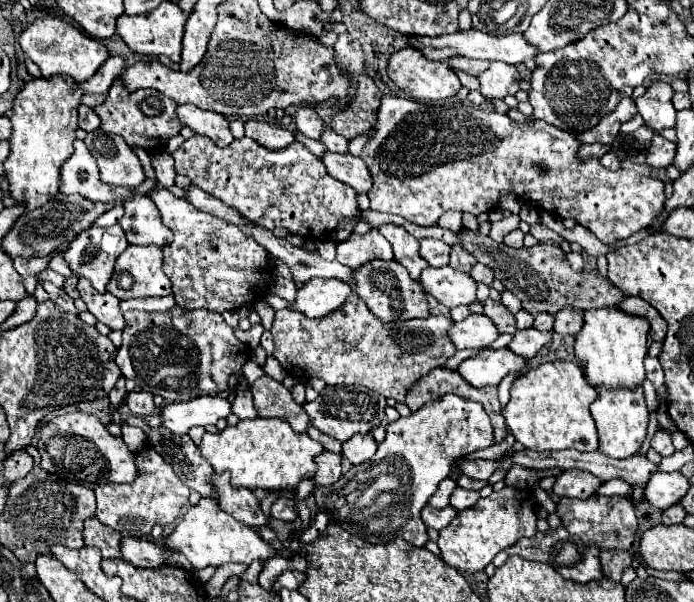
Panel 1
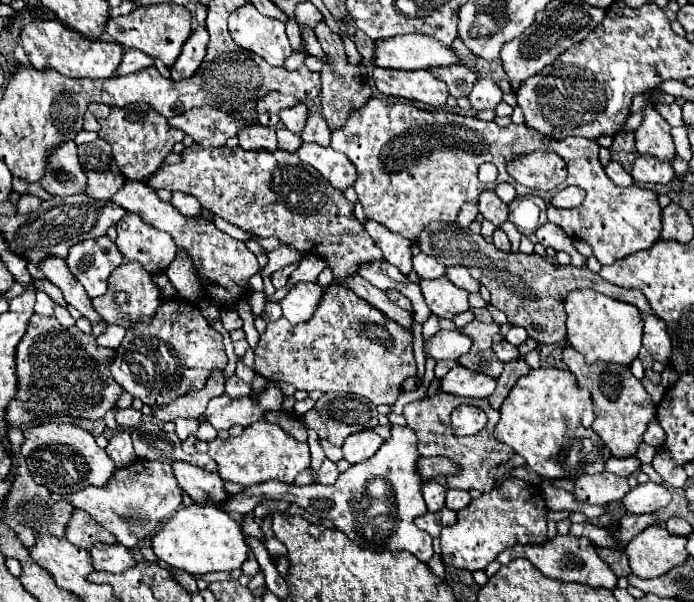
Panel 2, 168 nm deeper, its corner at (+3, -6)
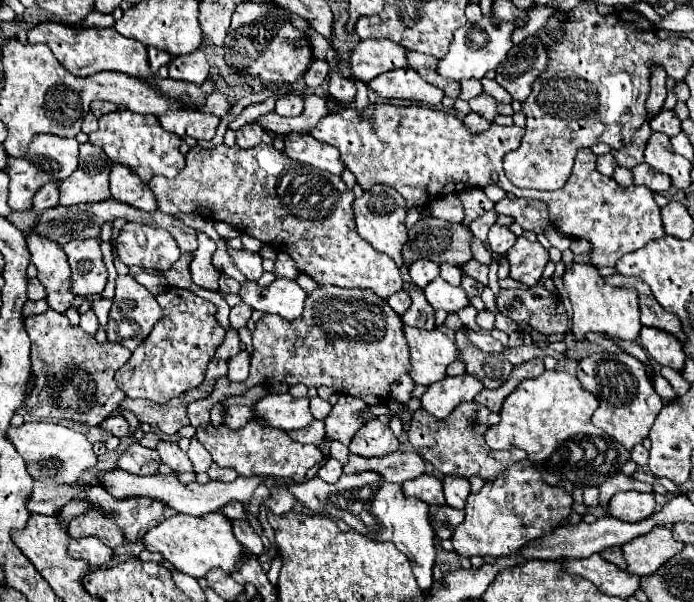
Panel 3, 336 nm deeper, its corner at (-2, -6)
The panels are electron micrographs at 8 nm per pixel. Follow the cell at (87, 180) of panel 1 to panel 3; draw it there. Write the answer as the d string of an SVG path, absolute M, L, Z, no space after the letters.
M36 135L28 155L24 159L8 157L8 175L10 175L10 199L8 205L14 211L26 211L32 207L32 197L36 191L40 191L50 181L64 181L76 171L78 165L78 141L76 139L64 139L56 135Z

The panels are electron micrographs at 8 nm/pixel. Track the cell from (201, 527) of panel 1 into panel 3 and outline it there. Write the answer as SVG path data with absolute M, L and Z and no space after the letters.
M222 511L208 513L206 517L192 517L192 515L176 513L170 519L164 519L156 527L152 527L144 535L144 545L148 551L162 553L164 559L170 561L178 571L182 571L194 579L206 577L206 573L214 567L218 567L226 573L234 573L244 565L244 561L250 555L244 549L244 545L240 545L240 541L236 541L236 537L232 533L232 521L228 517L224 517Z

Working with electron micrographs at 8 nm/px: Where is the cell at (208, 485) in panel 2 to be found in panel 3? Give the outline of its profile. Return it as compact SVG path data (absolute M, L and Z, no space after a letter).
M160 443L158 445L158 455L160 455L162 463L166 463L172 471L178 471L178 473L194 473L192 461L188 459L188 455L178 445Z

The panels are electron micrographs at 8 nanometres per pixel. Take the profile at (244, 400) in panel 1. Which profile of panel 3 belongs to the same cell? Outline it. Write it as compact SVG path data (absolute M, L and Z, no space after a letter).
M240 351L236 357L232 357L228 361L228 379L244 381L244 379L248 379L248 369L250 369L250 357L246 351Z

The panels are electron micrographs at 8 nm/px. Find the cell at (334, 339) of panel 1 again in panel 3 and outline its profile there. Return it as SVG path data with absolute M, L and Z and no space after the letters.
M320 285L314 293L310 293L304 313L294 319L286 321L280 315L264 315L252 333L254 355L250 363L250 377L244 383L232 383L226 377L216 381L216 387L208 399L196 401L188 405L188 419L194 427L204 427L210 423L208 415L214 403L222 401L228 395L242 395L254 385L268 385L268 383L288 383L288 385L306 385L306 387L334 387L338 393L356 395L368 405L380 405L390 399L390 385L404 373L408 373L410 365L410 349L406 337L402 333L402 319L392 311L392 307L380 299L370 289L344 289L336 285Z

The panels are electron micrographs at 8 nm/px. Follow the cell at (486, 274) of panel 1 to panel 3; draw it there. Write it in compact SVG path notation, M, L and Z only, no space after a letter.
M448 263L440 265L440 275L442 275L442 279L446 279L452 285L460 285L460 281L462 281L462 269L448 265Z

